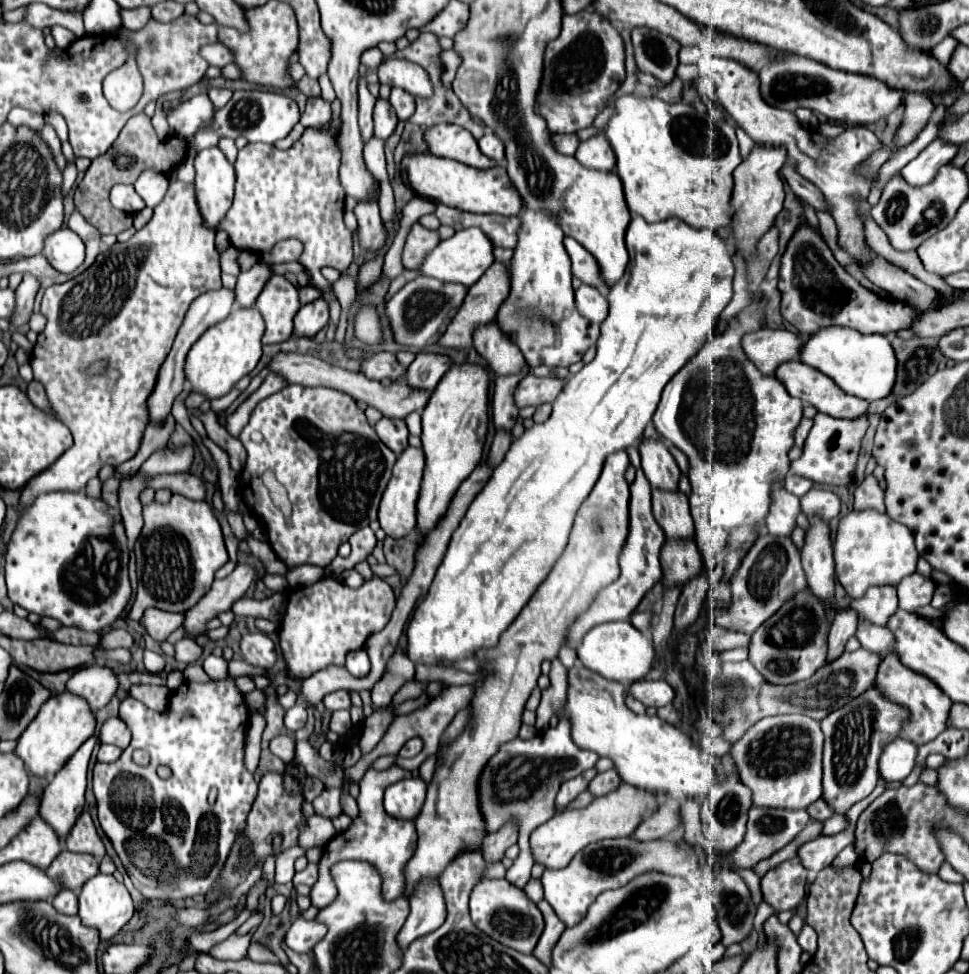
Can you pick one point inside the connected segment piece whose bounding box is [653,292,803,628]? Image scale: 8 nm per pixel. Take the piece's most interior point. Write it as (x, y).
(736, 428)

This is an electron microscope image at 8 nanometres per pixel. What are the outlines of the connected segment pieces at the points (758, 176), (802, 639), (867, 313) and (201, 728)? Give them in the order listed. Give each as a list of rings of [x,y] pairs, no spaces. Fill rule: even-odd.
[[[755,144],[749,152],[749,156],[735,168],[733,178],[735,178],[735,188],[733,188],[733,208],[735,208],[735,218],[733,218],[733,230],[737,238],[737,252],[747,258],[755,250],[759,238],[773,226],[775,216],[783,208],[783,182],[779,170],[787,162],[787,150],[785,146],[765,146],[765,144]]]
[[[805,590],[805,594],[797,594],[791,602],[783,604],[775,616],[757,628],[751,636],[749,662],[769,684],[787,686],[803,682],[811,678],[819,666],[823,666],[823,658],[827,656],[827,630],[831,622],[833,614],[827,614],[811,590]]]
[[[801,226],[787,244],[787,250],[781,258],[779,290],[783,296],[783,318],[799,328],[803,336],[811,336],[819,328],[833,324],[849,326],[863,334],[887,334],[907,330],[917,320],[917,310],[913,310],[907,302],[891,296],[879,296],[877,292],[853,280],[853,276],[849,276],[845,268],[833,258],[823,236],[811,226]]]
[[[231,678],[225,682],[211,680],[207,684],[183,684],[177,688],[175,696],[169,698],[165,716],[127,696],[121,702],[119,718],[129,726],[133,740],[119,760],[111,764],[97,762],[93,768],[93,794],[97,798],[99,824],[121,858],[133,886],[145,898],[185,900],[207,894],[219,878],[235,836],[245,824],[257,794],[257,782],[243,764],[245,730],[249,722],[249,710],[245,710],[243,696]],[[135,748],[149,752],[149,766],[143,768],[131,760]],[[159,764],[167,764],[173,770],[169,780],[157,776],[155,770]],[[211,790],[217,792],[215,802],[209,802]]]

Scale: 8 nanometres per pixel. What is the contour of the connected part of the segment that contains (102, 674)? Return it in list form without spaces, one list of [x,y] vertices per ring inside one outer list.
[[[91,664],[91,666],[83,666],[79,670],[75,670],[71,674],[71,678],[67,680],[67,690],[83,696],[91,710],[99,710],[103,708],[117,692],[117,676],[109,666],[101,666],[101,664]]]

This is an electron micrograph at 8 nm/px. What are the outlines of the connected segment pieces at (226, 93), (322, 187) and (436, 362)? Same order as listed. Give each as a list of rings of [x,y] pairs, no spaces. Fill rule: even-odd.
[[[211,88],[211,90],[209,90],[209,98],[211,98],[211,102],[215,104],[215,110],[221,108],[223,104],[227,104],[231,96],[233,96],[233,92],[231,92],[231,90],[225,90],[225,88]]]
[[[307,128],[303,136],[289,148],[289,150],[277,150],[269,144],[247,144],[239,150],[237,162],[235,162],[235,198],[233,206],[227,212],[227,216],[221,220],[219,230],[225,230],[231,238],[231,244],[239,250],[253,250],[253,252],[269,252],[277,242],[285,238],[297,238],[305,244],[305,250],[299,258],[299,262],[311,272],[313,282],[319,290],[323,290],[322,296],[329,300],[330,320],[338,326],[341,306],[330,293],[330,283],[321,276],[323,266],[331,266],[339,272],[343,272],[351,260],[353,260],[353,234],[343,224],[343,188],[339,186],[339,146],[335,138],[329,136],[329,132],[319,132],[315,128]]]
[[[419,352],[417,358],[407,368],[405,378],[401,378],[399,382],[405,382],[413,388],[425,388],[431,392],[431,390],[435,390],[435,386],[443,378],[443,374],[449,370],[449,366],[451,366],[451,358],[445,354]]]

